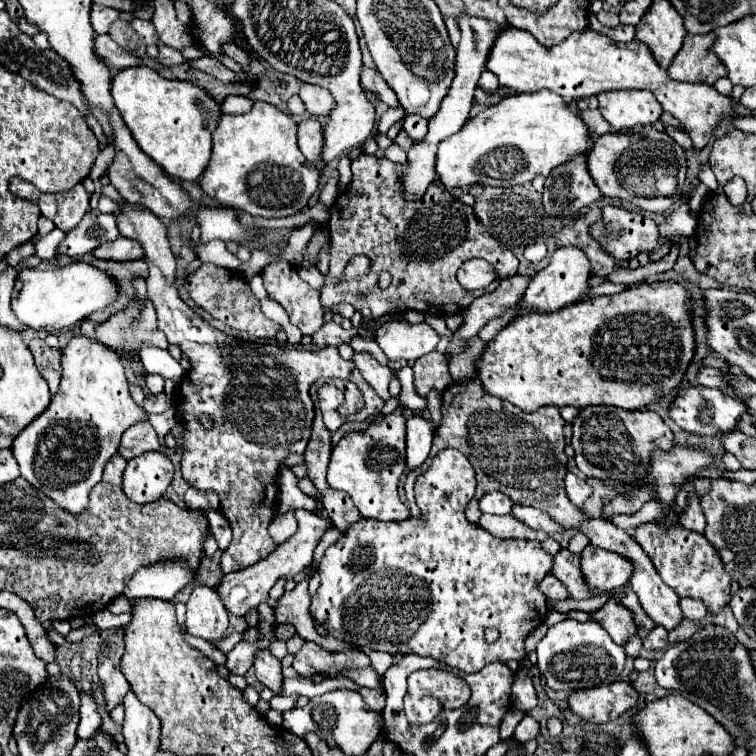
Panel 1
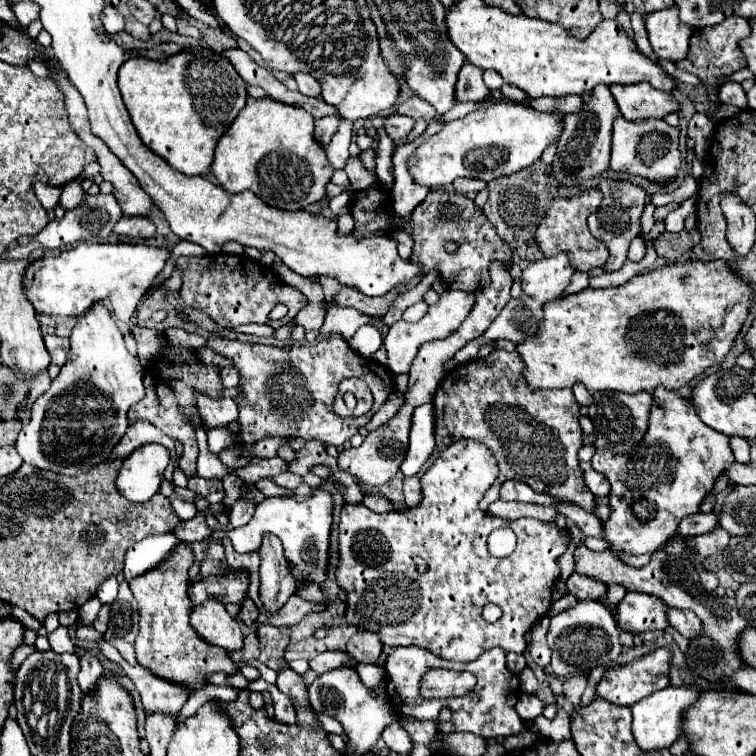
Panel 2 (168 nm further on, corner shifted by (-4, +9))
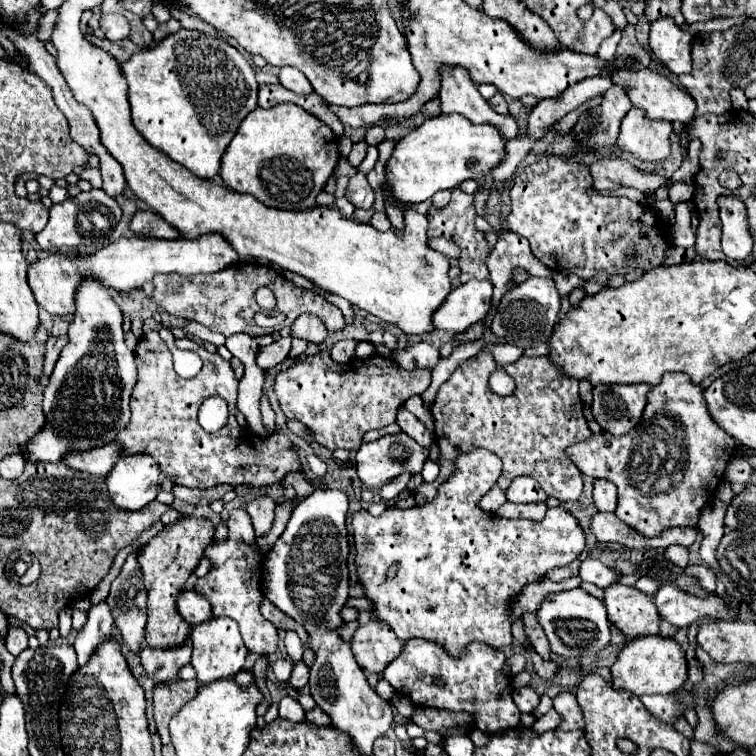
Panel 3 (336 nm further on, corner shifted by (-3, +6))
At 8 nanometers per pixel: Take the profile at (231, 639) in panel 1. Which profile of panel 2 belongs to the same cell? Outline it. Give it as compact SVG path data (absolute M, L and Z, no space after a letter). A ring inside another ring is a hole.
M293 594L278 614L271 615L270 618L264 614L259 614L256 625L257 628L266 623L278 627L292 626L299 623L309 612L320 612L324 608L320 603L309 602L303 600L297 594Z

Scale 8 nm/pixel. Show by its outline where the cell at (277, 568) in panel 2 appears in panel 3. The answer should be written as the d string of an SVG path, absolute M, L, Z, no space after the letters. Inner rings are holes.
M260 493L246 503L246 509L252 517L252 525L258 537L264 537L270 531L274 521L274 507L276 507L276 501L268 493Z

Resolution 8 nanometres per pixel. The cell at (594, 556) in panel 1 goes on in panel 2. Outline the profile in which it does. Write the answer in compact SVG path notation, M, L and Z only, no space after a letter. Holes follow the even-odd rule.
M657 388L653 392L649 430L639 446L631 454L597 450L591 460L591 466L611 484L611 516L603 524L607 550L617 558L659 550L675 534L683 516L699 512L699 504L711 492L715 478L731 462L735 462L735 456L729 448L729 436L705 426L695 414L691 400Z

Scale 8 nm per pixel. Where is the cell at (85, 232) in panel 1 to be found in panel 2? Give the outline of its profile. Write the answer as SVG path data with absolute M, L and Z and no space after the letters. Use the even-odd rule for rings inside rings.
M97 194L97 196L85 196L85 200L71 212L65 212L63 220L53 220L49 222L39 234L34 236L22 236L17 241L20 245L25 245L32 241L41 242L43 246L47 248L61 248L61 246L71 246L71 244L77 244L77 242L91 242L91 240L105 240L115 222L123 216L121 212L121 206L119 202L109 194Z

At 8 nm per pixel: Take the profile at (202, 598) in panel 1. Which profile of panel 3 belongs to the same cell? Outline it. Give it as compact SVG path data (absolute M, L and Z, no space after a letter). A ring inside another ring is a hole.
M218 617L218 619L208 619L200 625L196 625L192 631L192 641L194 641L194 651L192 651L192 667L196 669L196 681L198 683L212 683L222 677L236 675L244 667L244 659L248 655L248 649L244 647L244 641L240 637L236 621L228 617Z

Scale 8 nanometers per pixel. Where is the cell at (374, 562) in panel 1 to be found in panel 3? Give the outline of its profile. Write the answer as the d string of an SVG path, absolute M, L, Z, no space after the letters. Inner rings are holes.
M474 449L456 459L454 475L440 485L434 501L410 509L398 509L396 505L390 505L380 517L372 517L366 509L354 513L352 531L358 579L366 589L366 597L376 603L374 613L378 621L388 623L400 639L430 639L444 645L444 649L454 657L460 655L472 641L482 641L490 647L510 645L510 597L524 585L542 579L546 571L572 563L584 551L586 535L578 519L564 505L548 509L542 523L528 519L502 519L496 513L482 511L478 501L496 485L500 471L502 461L494 453L486 449ZM392 565L398 565L394 579L386 575Z

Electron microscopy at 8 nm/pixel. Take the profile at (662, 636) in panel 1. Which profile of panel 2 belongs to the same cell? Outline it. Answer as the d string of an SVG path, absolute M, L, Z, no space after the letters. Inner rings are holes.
M627 592L625 598L615 604L615 620L617 626L629 634L645 634L669 626L661 598L641 592Z

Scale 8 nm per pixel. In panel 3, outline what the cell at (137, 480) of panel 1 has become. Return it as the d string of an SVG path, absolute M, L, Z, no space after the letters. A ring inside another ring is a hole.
M150 455L122 457L106 477L108 493L116 507L138 511L158 495L160 469Z

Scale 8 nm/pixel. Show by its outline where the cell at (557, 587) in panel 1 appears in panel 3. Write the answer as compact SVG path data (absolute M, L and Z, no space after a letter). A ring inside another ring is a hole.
M610 585L604 589L604 603L610 613L610 623L628 639L658 633L662 617L656 613L656 605L652 605L652 595L636 587Z

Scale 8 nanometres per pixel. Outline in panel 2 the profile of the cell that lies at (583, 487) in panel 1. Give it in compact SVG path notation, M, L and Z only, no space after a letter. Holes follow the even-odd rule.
M587 470L587 472L583 472L583 478L585 478L585 486L587 486L597 498L609 494L609 482L607 482L607 478L605 478L603 474L599 474L599 472L595 472L595 470Z

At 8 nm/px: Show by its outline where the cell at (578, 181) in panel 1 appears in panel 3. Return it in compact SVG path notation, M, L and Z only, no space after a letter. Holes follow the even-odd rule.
M612 85L604 93L602 105L580 115L574 127L576 137L594 153L598 153L604 145L614 145L620 131L620 121L630 109L632 103L628 101L628 93L624 93L620 85Z

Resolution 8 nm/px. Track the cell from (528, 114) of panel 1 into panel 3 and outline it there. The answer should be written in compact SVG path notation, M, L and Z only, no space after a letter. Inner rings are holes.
M448 113L426 119L420 127L402 137L386 161L386 185L402 205L416 205L432 199L434 193L452 189L466 179L480 179L504 157L504 139L490 125L472 125L468 119Z

